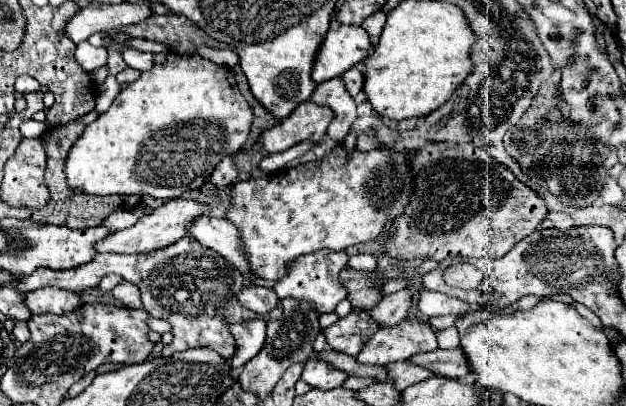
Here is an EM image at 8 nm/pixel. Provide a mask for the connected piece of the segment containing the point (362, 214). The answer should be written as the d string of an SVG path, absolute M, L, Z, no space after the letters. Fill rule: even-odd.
M335 147L327 157L323 157L321 163L299 163L293 167L287 167L285 173L265 175L259 179L249 181L237 181L231 185L229 191L229 207L225 211L225 219L229 219L239 235L241 235L241 247L249 263L249 271L255 277L261 279L279 279L285 277L285 265L301 255L313 253L317 249L335 249L343 251L349 245L357 245L363 241L373 241L379 237L385 227L403 211L409 191L407 185L411 181L409 167L407 167L409 151L397 153L397 151L365 151L357 153L353 151L349 157L349 163L345 161L343 147ZM391 175L391 191L385 189Z

